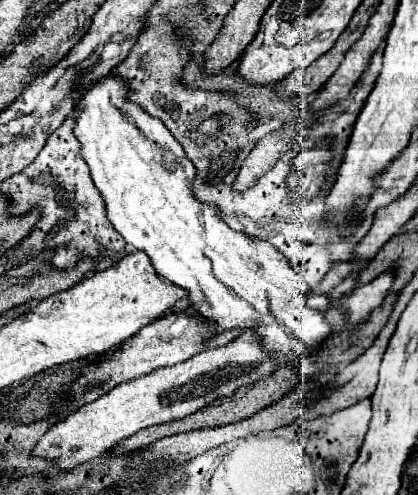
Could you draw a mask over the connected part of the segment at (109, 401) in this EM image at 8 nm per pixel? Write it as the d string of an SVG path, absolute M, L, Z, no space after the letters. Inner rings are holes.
M242 333L242 337L230 341L224 347L206 349L174 367L162 367L140 379L114 387L104 397L80 407L76 413L52 425L38 439L32 455L52 461L54 467L62 473L72 471L86 461L98 459L118 441L134 435L136 431L184 419L186 415L202 409L206 403L232 395L238 387L250 385L276 369L276 359L272 359L270 353L262 351L260 341L250 333Z

